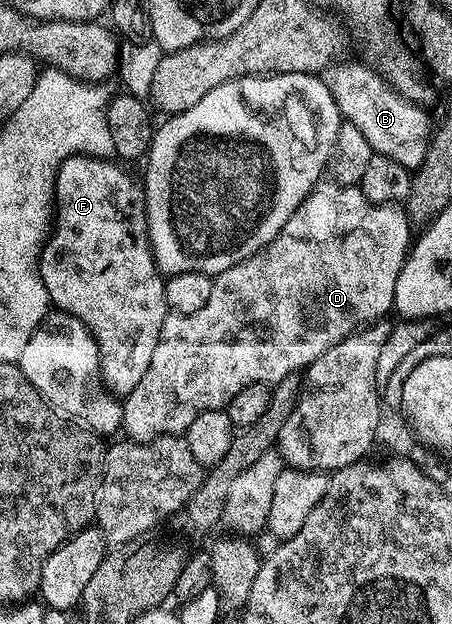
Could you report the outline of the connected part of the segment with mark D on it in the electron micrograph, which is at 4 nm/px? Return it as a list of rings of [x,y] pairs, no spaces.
[[[320,181],[297,205],[293,217],[285,221],[281,233],[267,247],[262,247],[255,255],[250,255],[243,263],[233,265],[225,269],[220,275],[214,276],[213,289],[209,292],[209,301],[197,313],[188,315],[168,314],[167,319],[161,325],[161,333],[157,341],[157,349],[153,349],[153,361],[149,361],[149,369],[145,369],[145,377],[137,381],[137,385],[122,400],[123,404],[123,425],[122,434],[130,442],[148,443],[149,440],[155,439],[159,435],[183,435],[193,421],[206,411],[217,411],[226,408],[227,402],[245,385],[254,383],[266,383],[274,385],[280,383],[285,377],[302,372],[311,366],[317,357],[321,357],[333,345],[337,345],[342,339],[349,335],[354,335],[364,325],[370,325],[376,321],[382,320],[383,315],[389,312],[395,306],[395,290],[397,289],[397,277],[401,273],[403,263],[407,260],[409,248],[413,243],[413,224],[407,217],[407,212],[402,206],[388,205],[386,203],[370,203],[361,192],[358,186],[344,185],[338,181]]]

